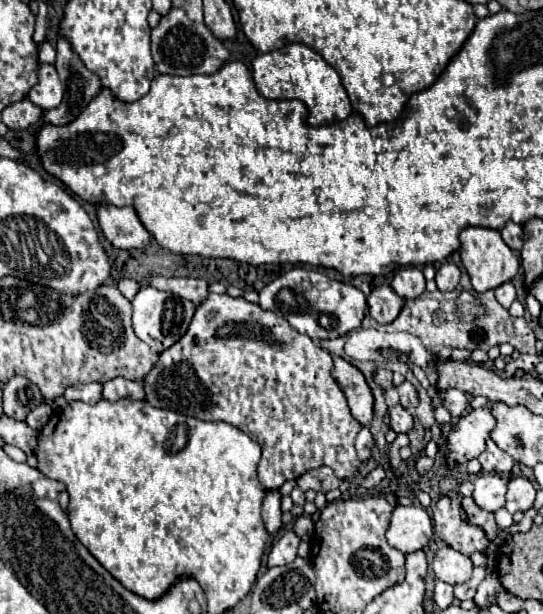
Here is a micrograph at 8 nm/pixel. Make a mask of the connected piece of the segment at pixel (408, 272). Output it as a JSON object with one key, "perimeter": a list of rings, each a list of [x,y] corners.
{"perimeter":[[[405,266],[405,268],[399,268],[395,272],[391,286],[401,298],[405,298],[405,300],[415,298],[415,296],[421,296],[425,292],[425,276],[423,276],[421,268]]]}

